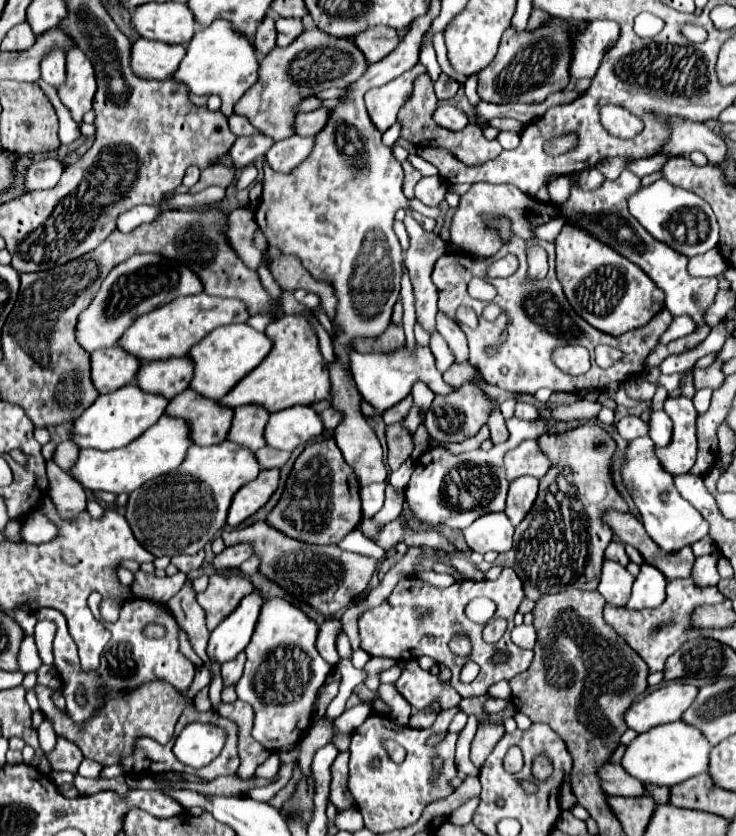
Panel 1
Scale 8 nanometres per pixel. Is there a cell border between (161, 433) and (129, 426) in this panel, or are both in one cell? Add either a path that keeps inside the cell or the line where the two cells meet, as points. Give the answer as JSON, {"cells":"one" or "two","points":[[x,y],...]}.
{"cells":"two","points":[[80,449],[95,448],[108,451],[126,447],[135,439],[142,437],[147,429],[156,425],[157,421],[166,414]]}

